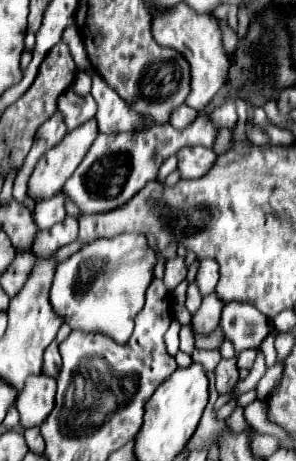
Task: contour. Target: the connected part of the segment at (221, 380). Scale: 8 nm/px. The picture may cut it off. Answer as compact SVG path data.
M237 359L221 361L221 363L215 367L215 387L217 387L217 393L219 393L219 395L231 393L237 381L239 381Z

